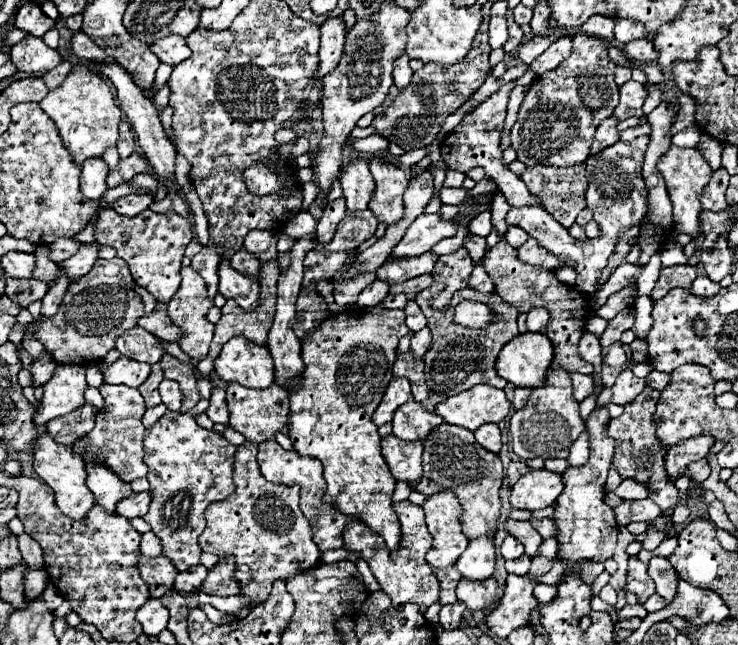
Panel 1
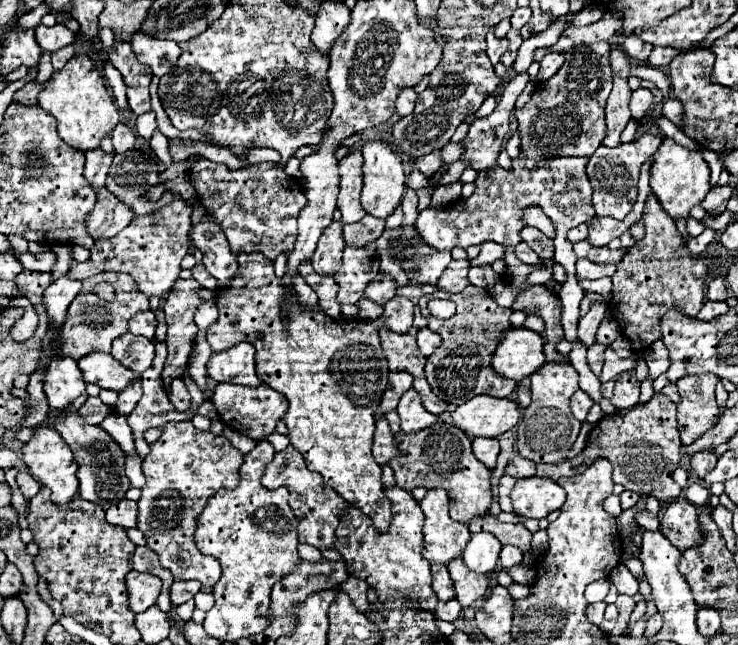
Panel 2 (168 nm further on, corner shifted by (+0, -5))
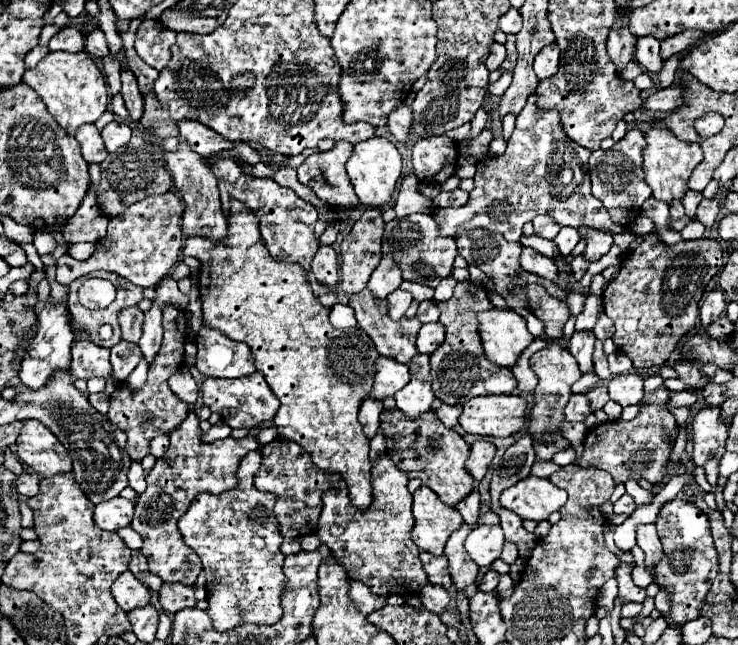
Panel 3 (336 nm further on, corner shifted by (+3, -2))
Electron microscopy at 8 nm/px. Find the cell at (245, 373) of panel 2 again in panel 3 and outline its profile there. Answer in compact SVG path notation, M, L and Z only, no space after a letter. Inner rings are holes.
M202 325L196 347L196 369L206 377L246 377L256 371L250 347L228 339L222 331Z

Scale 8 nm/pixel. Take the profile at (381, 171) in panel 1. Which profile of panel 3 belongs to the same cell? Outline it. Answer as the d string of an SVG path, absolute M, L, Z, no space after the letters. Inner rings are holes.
M372 137L368 141L360 141L354 145L354 151L346 163L348 177L354 185L354 191L362 205L366 207L382 207L390 201L396 181L402 171L402 157L398 149L384 137Z

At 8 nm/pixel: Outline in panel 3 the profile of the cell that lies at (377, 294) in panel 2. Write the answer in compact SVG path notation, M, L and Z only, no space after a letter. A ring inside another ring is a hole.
M382 255L380 265L378 265L378 267L374 269L374 273L370 275L368 289L370 289L376 297L384 299L384 297L388 297L388 293L392 293L394 289L398 289L402 281L404 281L404 279L402 279L402 271L400 271L398 263L396 263L390 255Z

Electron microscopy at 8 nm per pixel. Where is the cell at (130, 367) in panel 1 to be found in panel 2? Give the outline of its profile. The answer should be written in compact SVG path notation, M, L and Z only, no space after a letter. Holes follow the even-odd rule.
M93 352L89 356L83 356L77 364L83 372L85 382L93 382L105 390L123 392L139 378L139 374L127 370L119 360L115 360L111 354L105 352Z

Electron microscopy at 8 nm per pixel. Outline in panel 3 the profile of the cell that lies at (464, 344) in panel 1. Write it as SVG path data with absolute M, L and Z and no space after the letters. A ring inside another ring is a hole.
M462 281L456 285L454 297L446 303L438 303L438 307L442 309L440 323L446 327L446 341L430 355L434 395L448 405L464 405L468 399L478 395L512 395L516 391L514 373L496 367L496 363L484 357L478 335L476 315L484 309L492 309L492 303L486 299L486 289L472 281Z

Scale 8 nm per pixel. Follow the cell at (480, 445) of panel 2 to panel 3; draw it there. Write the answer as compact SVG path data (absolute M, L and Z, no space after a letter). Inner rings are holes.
M490 441L472 443L470 457L466 461L466 471L472 475L474 481L480 481L486 475L488 467L490 467L490 463L494 459L494 453L496 453L496 447Z

